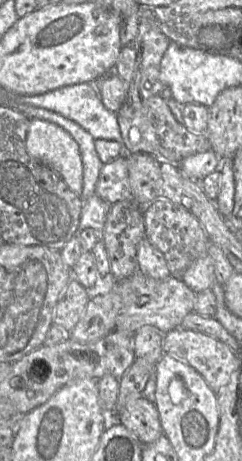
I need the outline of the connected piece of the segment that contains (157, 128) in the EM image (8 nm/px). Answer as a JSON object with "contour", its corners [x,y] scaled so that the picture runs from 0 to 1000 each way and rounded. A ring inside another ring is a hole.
{"contour":[[[636,206],[595,219],[579,236],[554,236],[533,223],[508,223],[479,247],[512,332],[612,332],[740,358],[777,338],[876,325],[860,295],[843,289],[793,286],[740,267],[661,206]]]}

